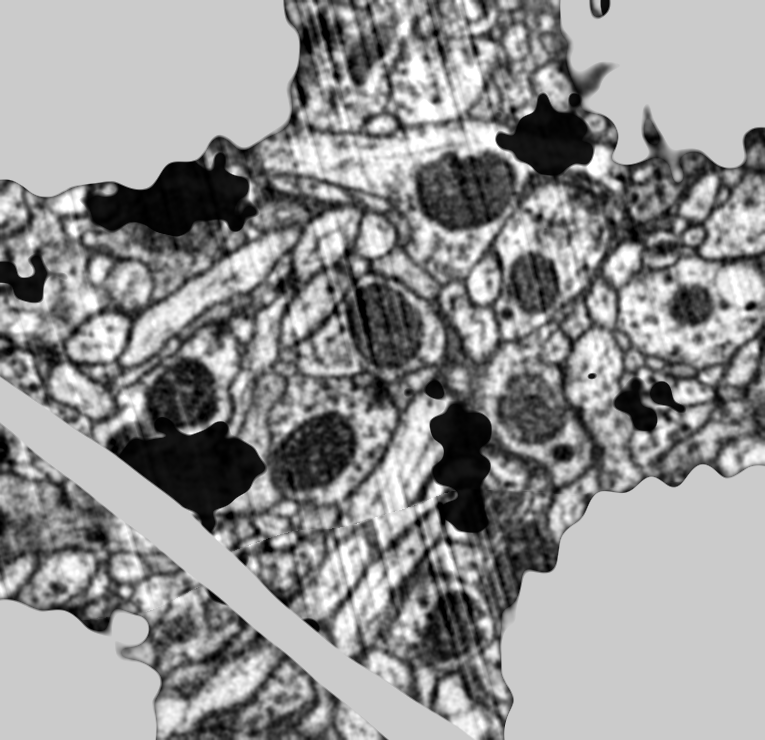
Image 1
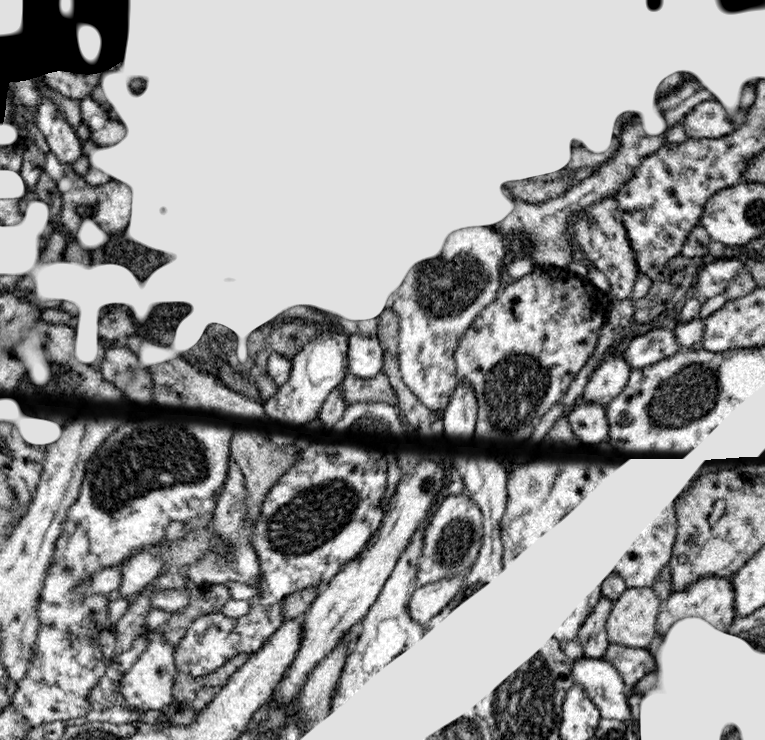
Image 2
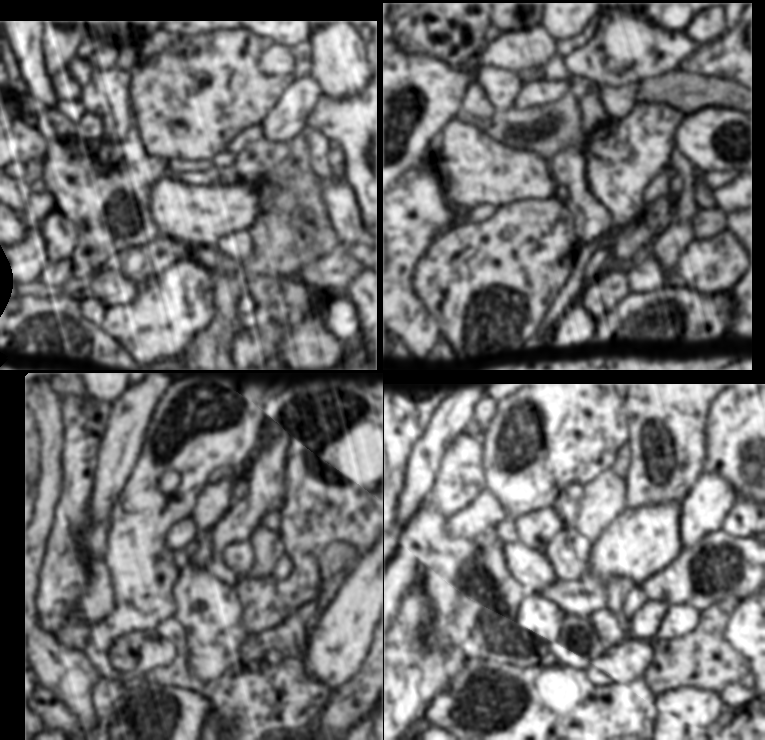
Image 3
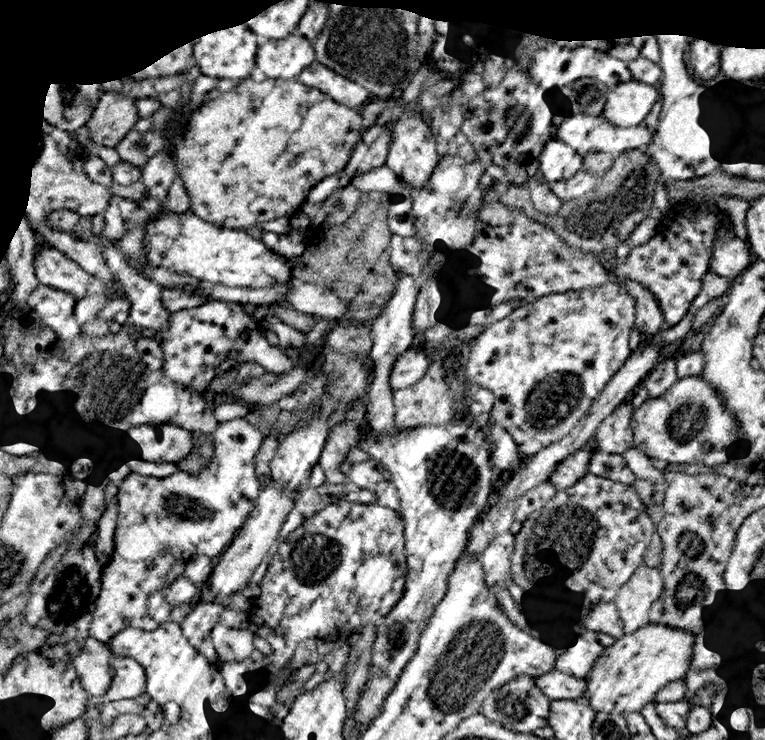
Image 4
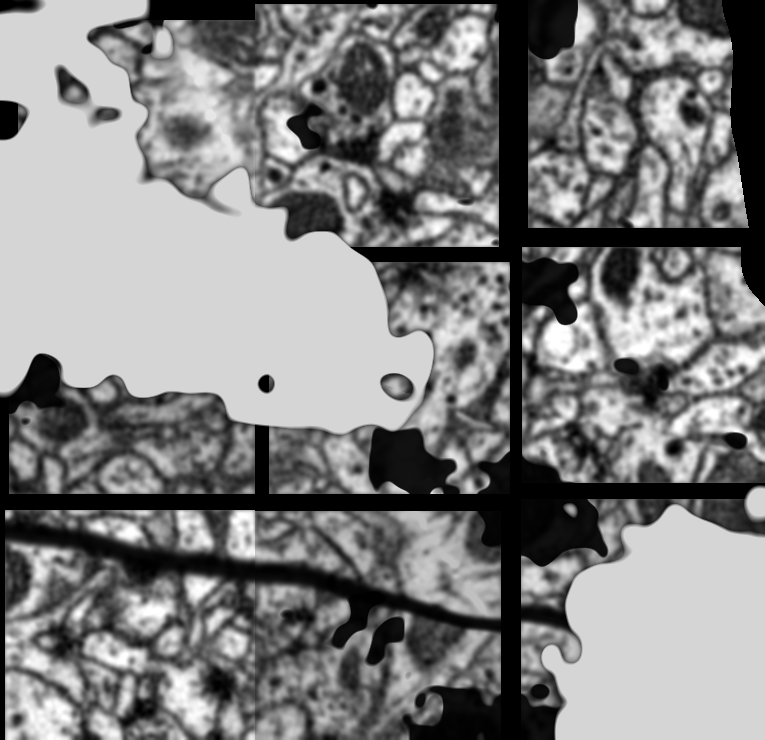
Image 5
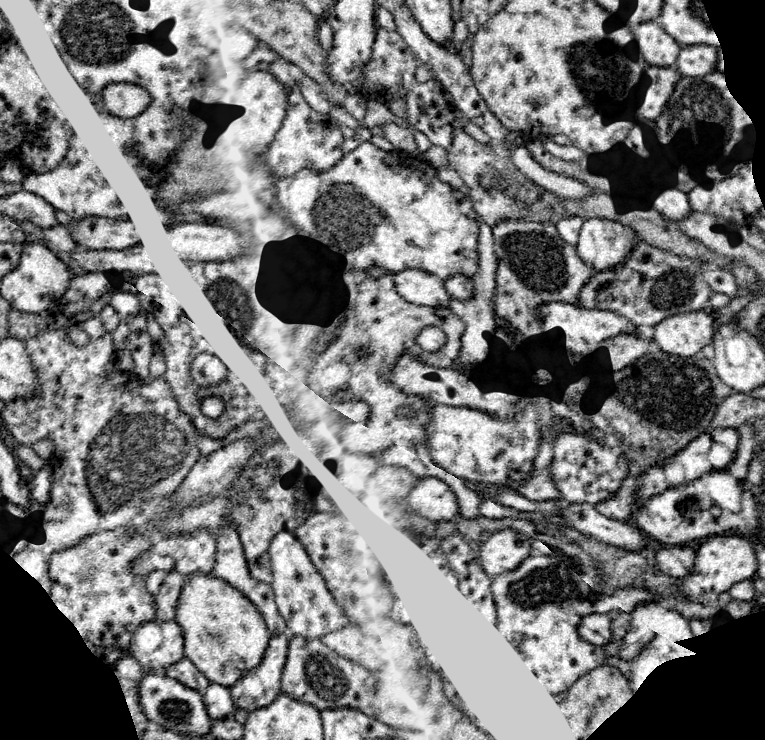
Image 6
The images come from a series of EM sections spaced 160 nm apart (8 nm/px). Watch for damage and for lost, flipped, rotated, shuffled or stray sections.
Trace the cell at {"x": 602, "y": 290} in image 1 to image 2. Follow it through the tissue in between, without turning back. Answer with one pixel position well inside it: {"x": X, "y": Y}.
{"x": 590, "y": 422}

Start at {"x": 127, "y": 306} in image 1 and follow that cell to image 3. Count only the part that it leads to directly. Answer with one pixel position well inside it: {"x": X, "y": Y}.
{"x": 167, "y": 313}

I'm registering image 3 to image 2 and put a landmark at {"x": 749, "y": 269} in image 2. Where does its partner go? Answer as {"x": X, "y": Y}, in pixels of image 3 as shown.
{"x": 719, "y": 194}

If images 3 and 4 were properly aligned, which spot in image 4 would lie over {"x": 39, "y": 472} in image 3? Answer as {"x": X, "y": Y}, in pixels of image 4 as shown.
{"x": 19, "y": 539}

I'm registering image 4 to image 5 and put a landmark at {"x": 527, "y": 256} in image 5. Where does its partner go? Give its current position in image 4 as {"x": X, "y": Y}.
{"x": 631, "y": 342}

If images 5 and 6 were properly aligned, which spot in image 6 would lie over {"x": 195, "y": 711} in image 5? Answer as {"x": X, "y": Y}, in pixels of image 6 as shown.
{"x": 41, "y": 286}

